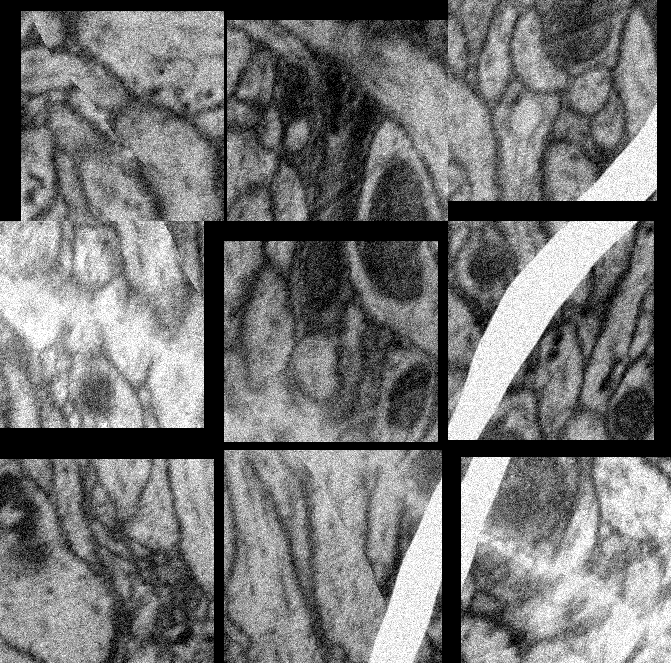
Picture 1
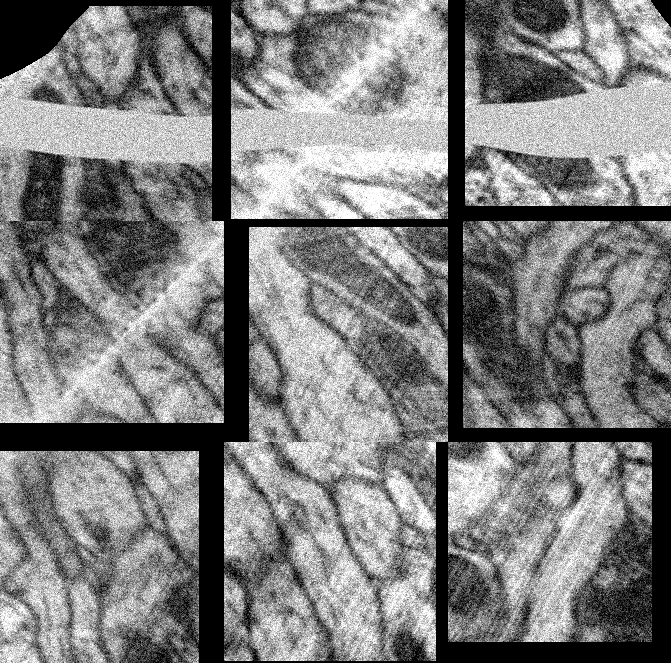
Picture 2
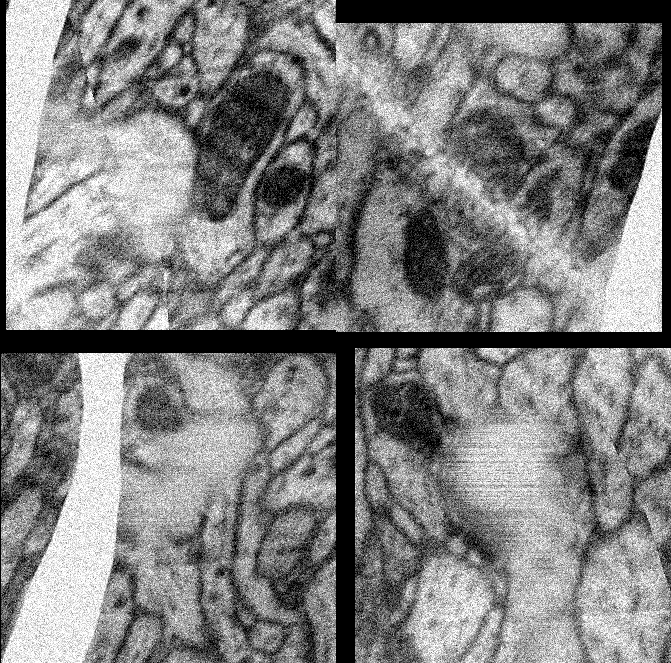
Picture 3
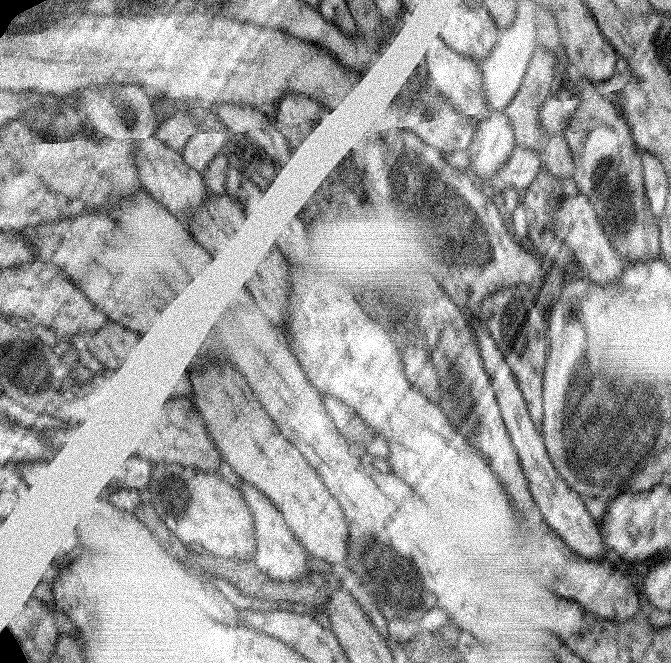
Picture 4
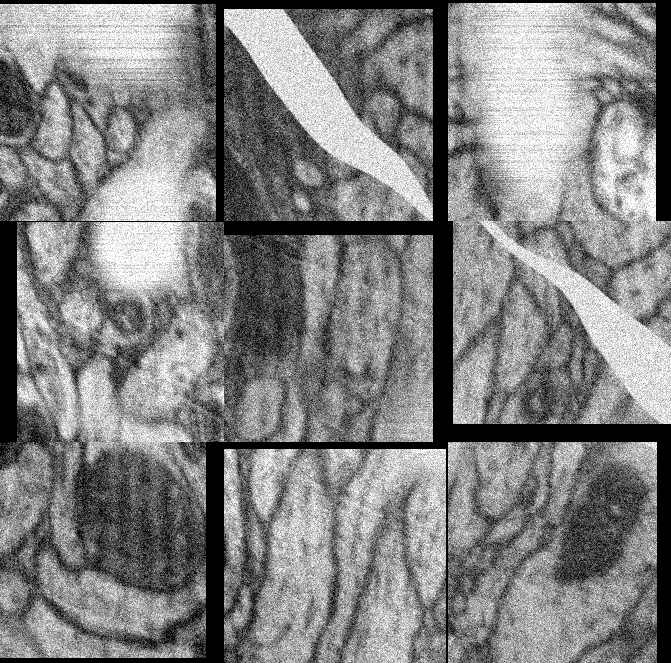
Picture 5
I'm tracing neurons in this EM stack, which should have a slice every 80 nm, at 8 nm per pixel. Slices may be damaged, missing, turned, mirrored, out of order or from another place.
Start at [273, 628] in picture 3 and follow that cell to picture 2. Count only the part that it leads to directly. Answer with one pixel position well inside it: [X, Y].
[582, 305]

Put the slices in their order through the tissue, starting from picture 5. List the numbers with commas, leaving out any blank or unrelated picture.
5, 1, 4, 2, 3

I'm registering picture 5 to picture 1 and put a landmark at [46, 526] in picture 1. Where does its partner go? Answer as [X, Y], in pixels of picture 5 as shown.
[579, 517]

